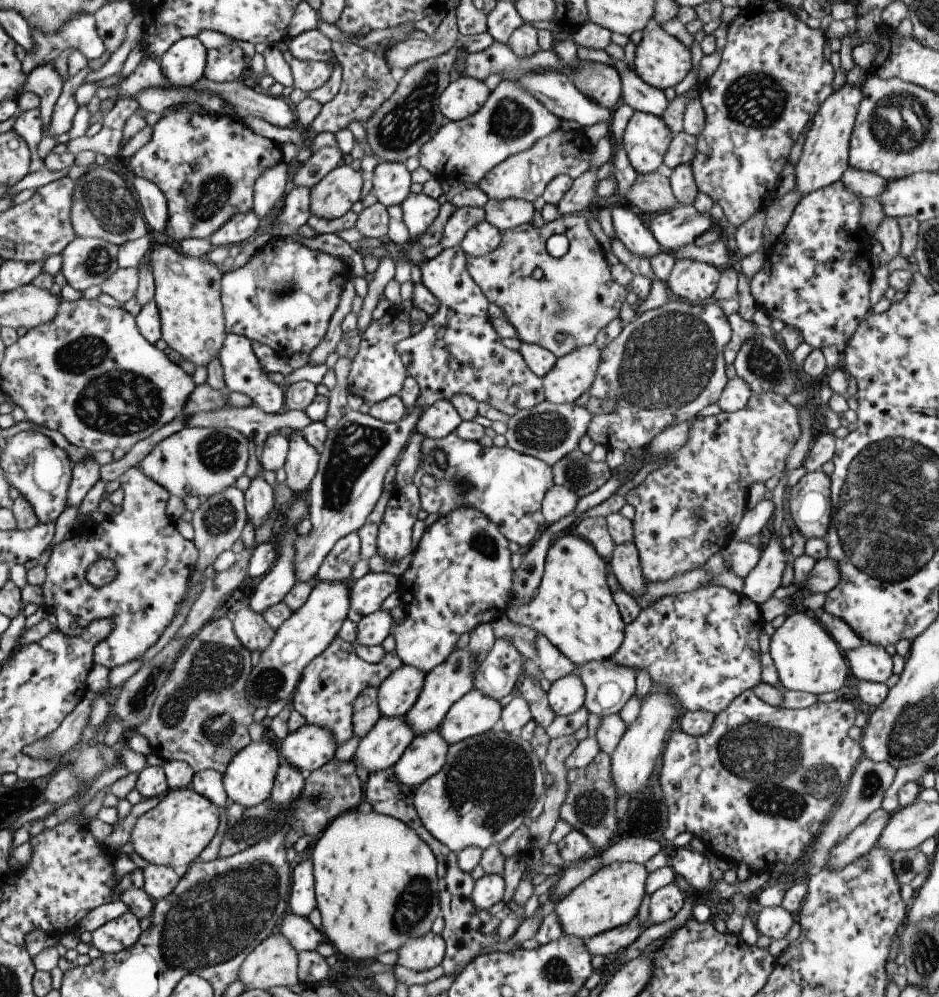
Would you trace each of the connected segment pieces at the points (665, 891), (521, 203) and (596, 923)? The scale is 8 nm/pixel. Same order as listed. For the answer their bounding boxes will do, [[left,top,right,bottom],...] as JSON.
[[648,882,684,924],[482,198,534,232],[554,862,647,941]]

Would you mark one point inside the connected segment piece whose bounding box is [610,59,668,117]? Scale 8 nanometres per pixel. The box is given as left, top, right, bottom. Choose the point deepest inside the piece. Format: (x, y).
(638, 96)

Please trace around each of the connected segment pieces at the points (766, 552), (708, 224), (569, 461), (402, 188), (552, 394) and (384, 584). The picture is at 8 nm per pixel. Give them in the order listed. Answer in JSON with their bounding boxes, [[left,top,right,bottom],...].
[[741,537,787,605],[648,204,718,250],[550,446,611,498],[369,161,410,207],[541,344,600,405],[346,573,400,623]]

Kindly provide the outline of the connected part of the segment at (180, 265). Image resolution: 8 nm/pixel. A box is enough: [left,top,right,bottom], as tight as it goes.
[147,237,226,367]

